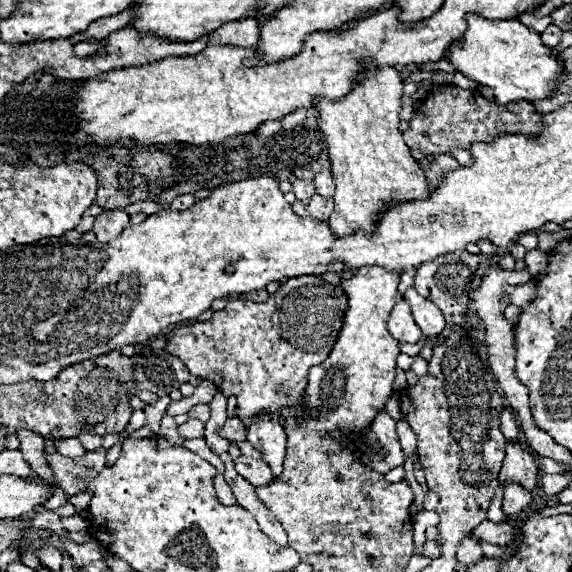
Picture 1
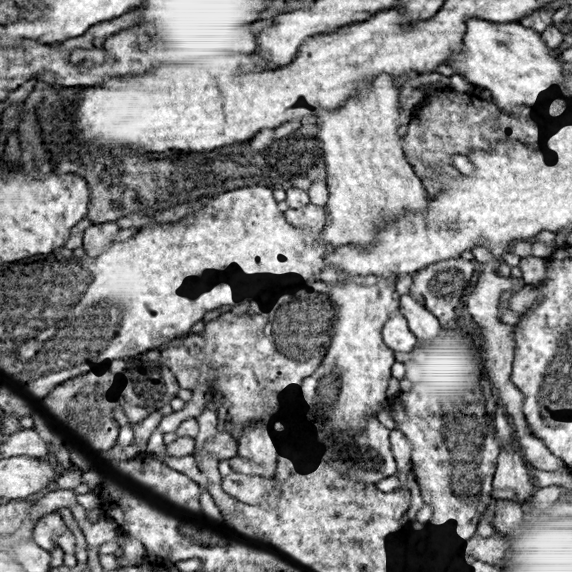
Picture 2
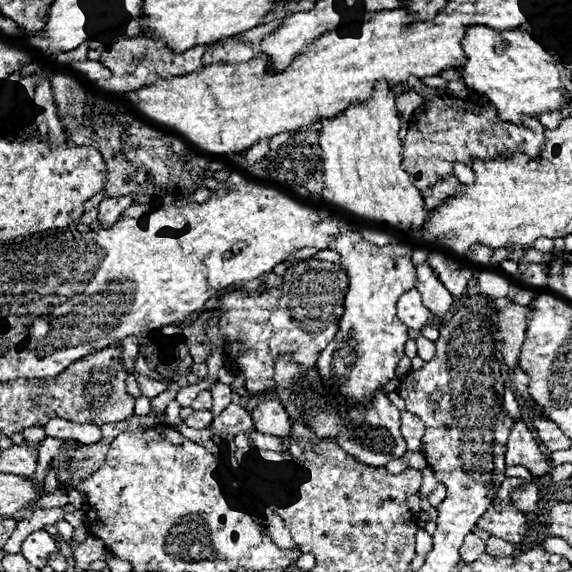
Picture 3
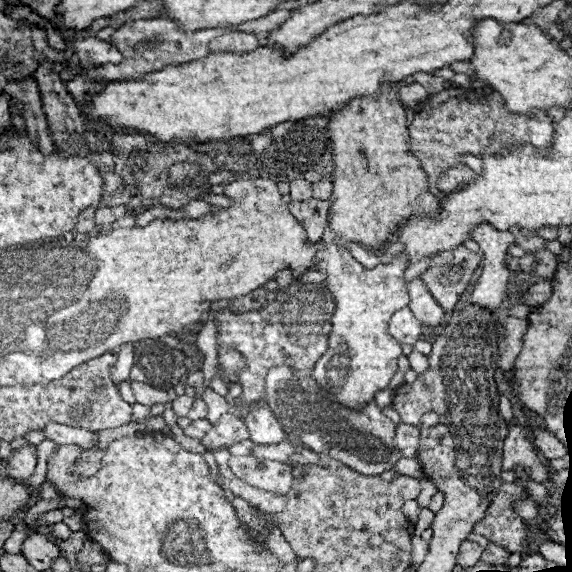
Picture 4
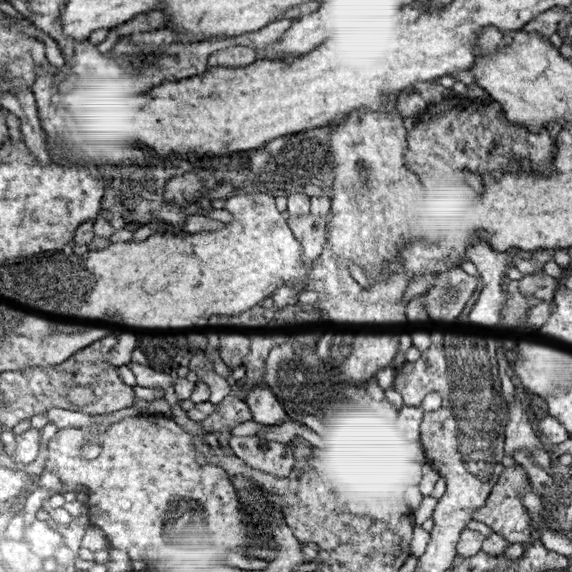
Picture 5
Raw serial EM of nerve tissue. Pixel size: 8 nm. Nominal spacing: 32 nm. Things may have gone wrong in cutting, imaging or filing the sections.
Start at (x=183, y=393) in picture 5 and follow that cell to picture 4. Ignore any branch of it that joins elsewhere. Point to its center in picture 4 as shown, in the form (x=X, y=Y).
(x=182, y=405)

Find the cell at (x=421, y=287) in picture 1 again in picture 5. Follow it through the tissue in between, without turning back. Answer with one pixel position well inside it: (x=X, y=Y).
(x=453, y=289)

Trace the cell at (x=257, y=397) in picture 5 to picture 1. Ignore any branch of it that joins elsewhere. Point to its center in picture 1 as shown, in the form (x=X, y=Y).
(x=267, y=433)

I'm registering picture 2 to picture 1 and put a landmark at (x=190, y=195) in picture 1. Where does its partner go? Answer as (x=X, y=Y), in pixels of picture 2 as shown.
(x=183, y=205)

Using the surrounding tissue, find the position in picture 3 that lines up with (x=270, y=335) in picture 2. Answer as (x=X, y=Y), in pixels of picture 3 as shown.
(x=285, y=308)

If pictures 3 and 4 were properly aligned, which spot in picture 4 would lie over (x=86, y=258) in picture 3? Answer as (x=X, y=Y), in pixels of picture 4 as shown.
(x=82, y=267)

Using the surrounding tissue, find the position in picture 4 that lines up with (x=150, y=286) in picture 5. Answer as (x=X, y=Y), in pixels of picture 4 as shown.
(x=152, y=272)

